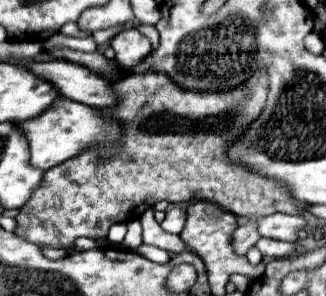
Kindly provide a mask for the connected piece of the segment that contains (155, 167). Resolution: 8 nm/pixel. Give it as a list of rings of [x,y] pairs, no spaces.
[[[145,70],[129,76],[121,76],[119,82],[115,82],[115,92],[119,94],[121,102],[115,108],[107,108],[105,112],[119,118],[123,122],[123,144],[125,150],[117,154],[113,160],[99,162],[95,152],[83,152],[75,156],[73,160],[67,160],[51,170],[47,170],[43,186],[35,190],[35,194],[29,198],[29,202],[21,208],[17,216],[17,234],[27,238],[29,242],[35,242],[37,246],[53,246],[53,248],[67,248],[73,246],[77,236],[87,238],[103,238],[109,232],[109,226],[115,222],[129,222],[133,218],[139,218],[141,214],[155,206],[159,200],[167,200],[173,204],[185,204],[195,200],[211,200],[223,206],[225,210],[247,216],[245,234],[235,234],[233,248],[237,254],[247,254],[247,250],[259,240],[257,224],[263,216],[275,214],[275,212],[287,212],[287,214],[301,214],[305,212],[307,204],[301,200],[295,200],[287,186],[281,182],[261,176],[257,172],[251,172],[239,164],[235,164],[231,158],[227,158],[227,150],[231,144],[237,142],[235,134],[243,134],[251,122],[255,122],[265,104],[269,94],[269,74],[267,70],[255,72],[249,80],[243,84],[229,88],[229,90],[217,90],[217,92],[199,92],[199,90],[185,90],[177,86],[167,74],[157,70]]]

